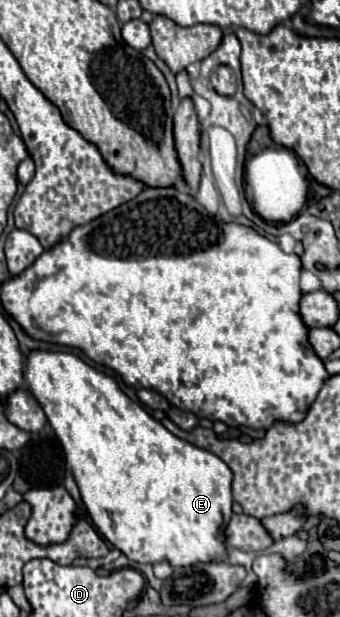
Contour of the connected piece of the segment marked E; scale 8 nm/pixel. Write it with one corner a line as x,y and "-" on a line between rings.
31,350
25,358
23,382
31,396
41,404
59,438
67,468
73,472
87,512
105,540
119,548
129,560
141,564
169,560
171,566
189,566
227,558
221,528
225,528
233,514
233,474
219,456
171,434
159,420
149,416
141,404
133,402
119,388
115,378
95,370
77,354

